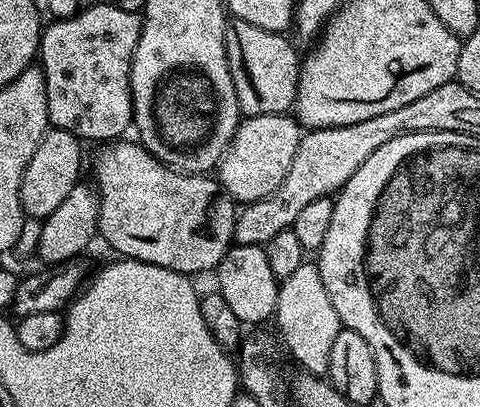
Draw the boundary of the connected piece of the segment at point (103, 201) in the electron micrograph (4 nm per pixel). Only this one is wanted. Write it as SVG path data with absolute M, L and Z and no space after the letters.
M111 140L105 143L99 149L102 151L94 158L94 180L92 179L92 182L96 187L98 196L99 220L97 233L100 235L101 240L103 238L118 253L115 255L121 256L126 260L156 264L157 266L163 266L187 276L202 274L205 270L213 271L220 264L220 260L224 260L224 256L230 251L230 247L234 242L234 220L236 217L236 203L234 199L223 188L222 183L218 181L217 177L205 174L184 174L180 170L174 170L170 166L165 166L161 160L149 154L137 141L126 141Z

